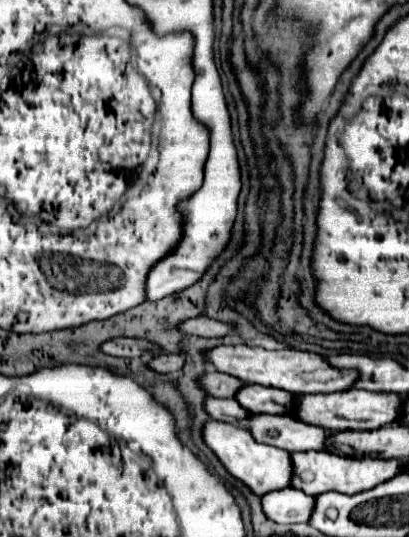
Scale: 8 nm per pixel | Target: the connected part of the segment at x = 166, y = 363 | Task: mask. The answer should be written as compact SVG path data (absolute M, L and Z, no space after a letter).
M161 354L153 360L149 360L149 366L157 372L179 372L185 364L185 358L179 354Z

